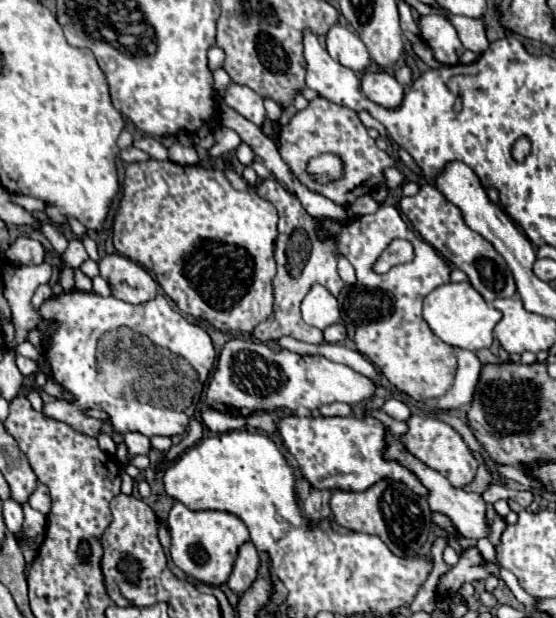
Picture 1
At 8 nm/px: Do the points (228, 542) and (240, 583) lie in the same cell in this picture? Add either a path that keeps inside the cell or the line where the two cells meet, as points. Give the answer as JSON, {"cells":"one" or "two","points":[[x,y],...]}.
{"cells":"two","points":[[226,586],[234,562],[236,561],[238,548],[242,544],[244,544],[244,542],[251,540]]}

